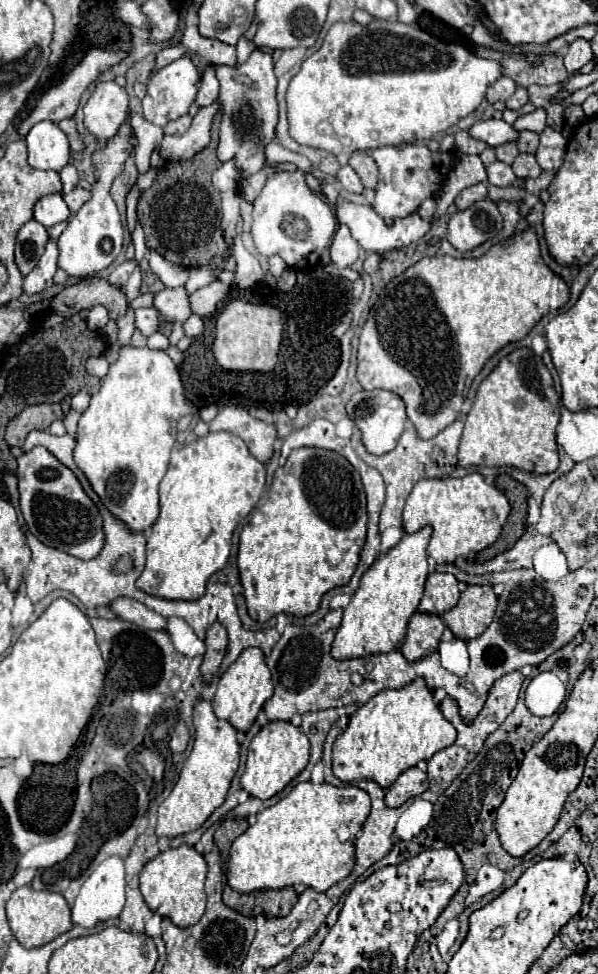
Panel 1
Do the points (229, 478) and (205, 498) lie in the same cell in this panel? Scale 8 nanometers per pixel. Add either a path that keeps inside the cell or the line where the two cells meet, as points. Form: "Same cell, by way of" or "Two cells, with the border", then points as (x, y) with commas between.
Same cell, by way of (223, 484)

